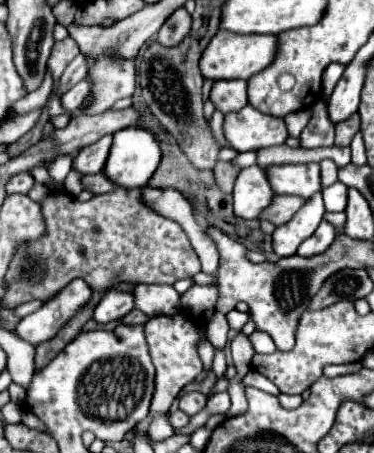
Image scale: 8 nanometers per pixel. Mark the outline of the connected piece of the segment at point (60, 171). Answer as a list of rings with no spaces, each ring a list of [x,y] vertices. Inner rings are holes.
[[[69,155],[57,157],[53,163],[47,165],[47,169],[49,169],[49,173],[51,173],[51,177],[53,177],[55,183],[63,183],[65,177],[67,177],[67,173],[71,171],[71,157]]]

